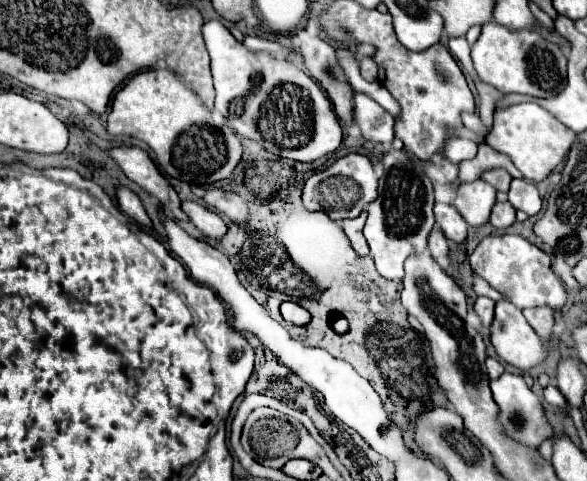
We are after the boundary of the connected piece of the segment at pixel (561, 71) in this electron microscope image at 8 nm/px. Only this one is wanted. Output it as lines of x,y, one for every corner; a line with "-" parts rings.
487,22
483,24
481,36
471,46
471,58
479,78
503,94
517,92
535,98
553,98
567,84
567,58
561,48
531,30
515,32
495,22

